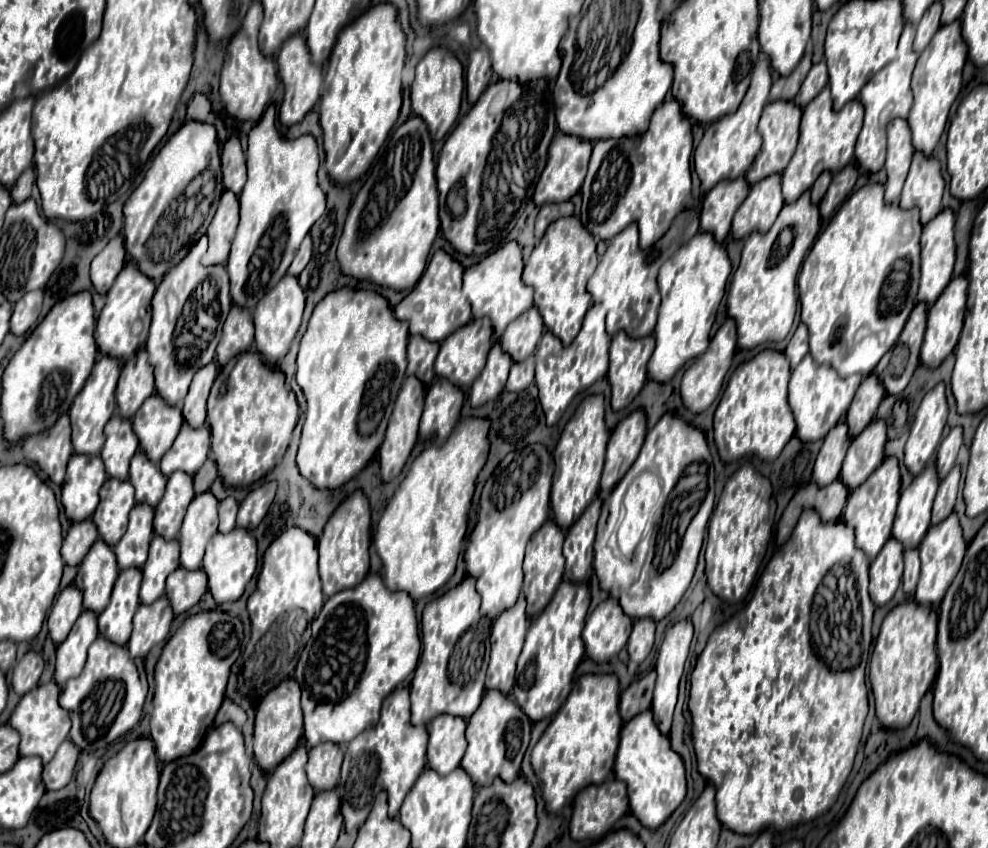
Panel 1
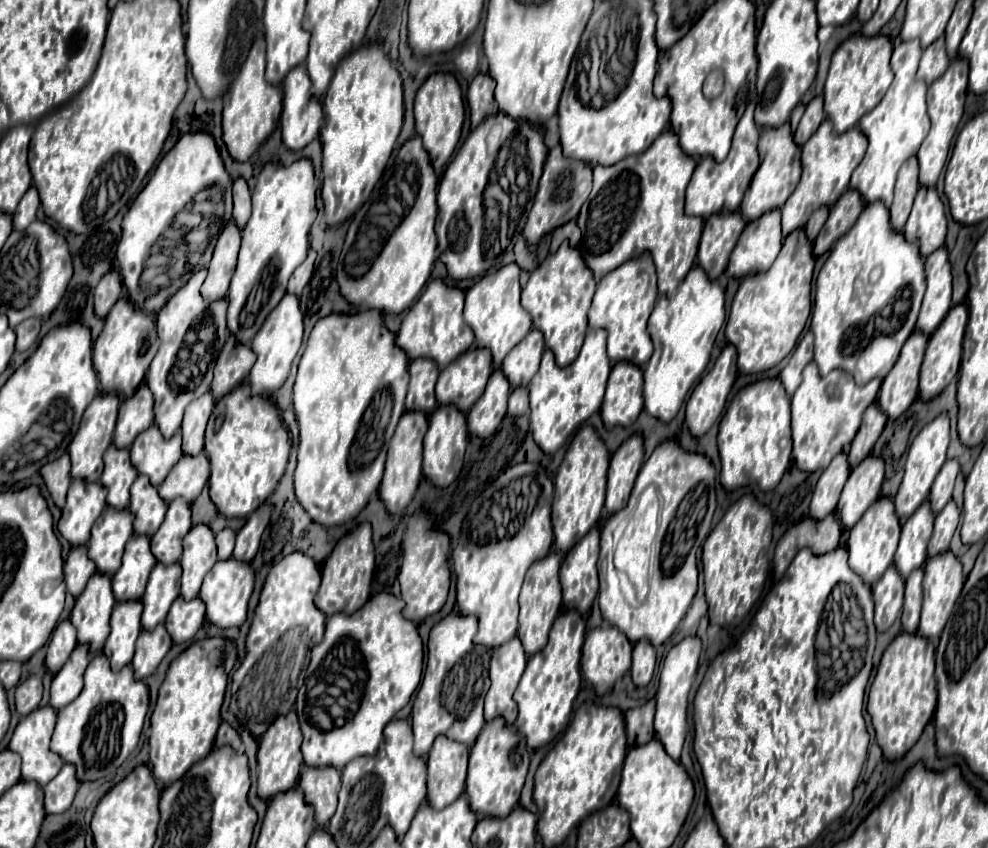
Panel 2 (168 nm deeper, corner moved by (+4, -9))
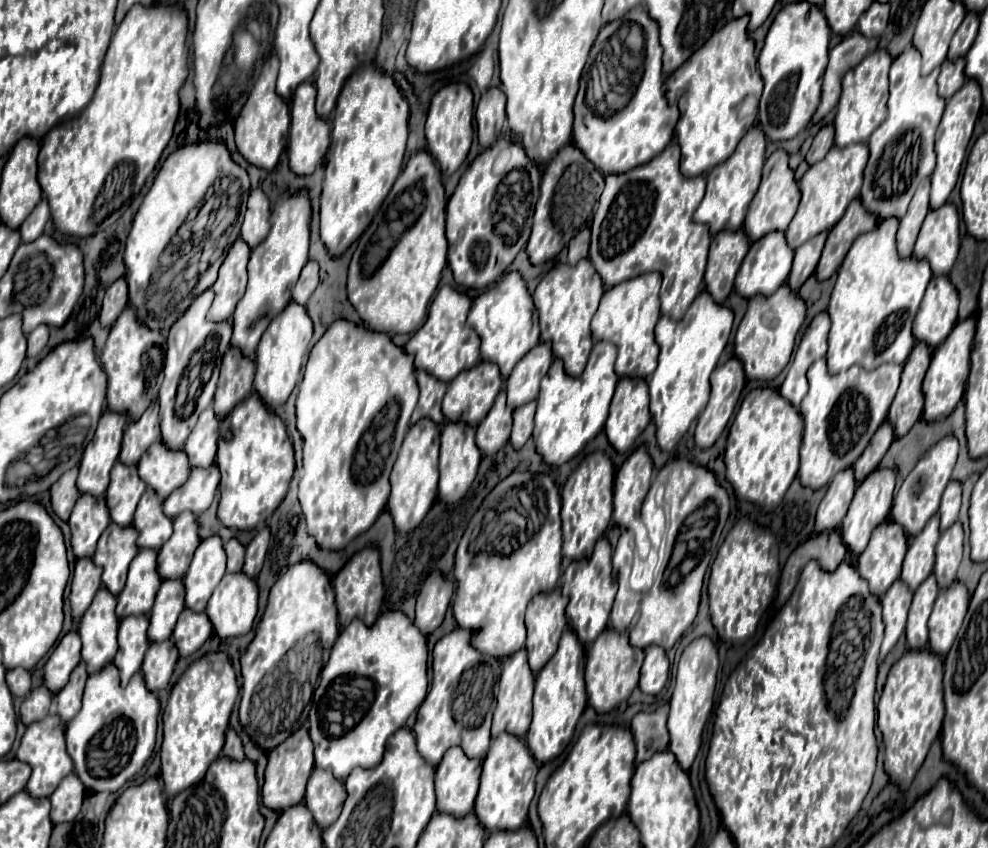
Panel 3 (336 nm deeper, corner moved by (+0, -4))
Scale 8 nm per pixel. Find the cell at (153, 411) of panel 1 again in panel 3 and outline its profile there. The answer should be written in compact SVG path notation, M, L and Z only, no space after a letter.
M163 442L147 448L147 454L139 460L139 478L155 488L159 500L163 502L175 488L185 484L189 476L189 462L183 450L167 450Z

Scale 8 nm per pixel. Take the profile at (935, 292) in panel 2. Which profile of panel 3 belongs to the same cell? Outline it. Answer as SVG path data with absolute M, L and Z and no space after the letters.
M933 276L913 322L915 338L927 342L929 348L937 348L957 322L957 306L959 294L949 276Z

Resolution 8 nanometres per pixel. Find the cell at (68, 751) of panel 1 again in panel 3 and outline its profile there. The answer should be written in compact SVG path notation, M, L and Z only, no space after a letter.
M71 772L67 778L63 778L63 782L59 782L59 786L49 798L53 824L73 820L81 810L83 798L85 798L85 786L83 782L79 782L77 774Z

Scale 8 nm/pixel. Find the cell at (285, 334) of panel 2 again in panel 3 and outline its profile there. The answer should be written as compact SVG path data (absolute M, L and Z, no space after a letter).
M289 302L287 310L283 310L279 318L273 318L271 326L267 326L267 330L263 332L263 338L257 346L257 372L253 388L269 408L279 408L281 404L285 404L285 400L293 392L299 380L299 370L305 364L305 352L311 336L313 336L311 318L305 306L299 306L297 302Z

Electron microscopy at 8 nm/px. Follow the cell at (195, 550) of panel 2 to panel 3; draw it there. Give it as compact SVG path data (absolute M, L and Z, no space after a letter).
M209 536L201 540L201 544L197 546L191 566L183 578L187 588L185 604L195 612L203 612L211 592L215 590L223 574L225 574L223 542L219 536Z

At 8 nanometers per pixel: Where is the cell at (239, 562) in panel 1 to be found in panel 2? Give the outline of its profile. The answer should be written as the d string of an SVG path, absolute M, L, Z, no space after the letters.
M235 559L217 561L215 567L207 573L207 579L203 581L203 587L199 593L199 599L207 607L209 623L213 623L221 629L241 627L247 619L247 605L249 605L249 597L253 593L253 585L255 585L255 575L247 563L235 563Z

